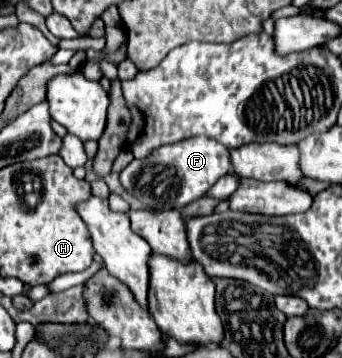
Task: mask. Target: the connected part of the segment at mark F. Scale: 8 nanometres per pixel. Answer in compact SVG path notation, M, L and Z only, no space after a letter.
M189 138L177 144L157 148L145 160L133 160L121 172L121 184L127 192L141 198L151 210L181 210L199 200L225 174L231 172L229 148L209 138Z

